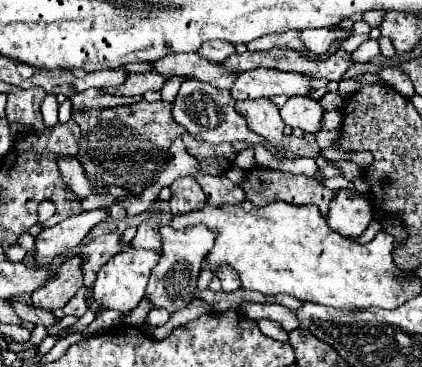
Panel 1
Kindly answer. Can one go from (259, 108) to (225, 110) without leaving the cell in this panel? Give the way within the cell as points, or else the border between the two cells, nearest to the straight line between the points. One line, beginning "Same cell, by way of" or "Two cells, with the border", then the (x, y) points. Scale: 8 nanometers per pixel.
Two cells, with the border (236, 101), (237, 111), (245, 116), (247, 127), (257, 135), (261, 135), (265, 144)

